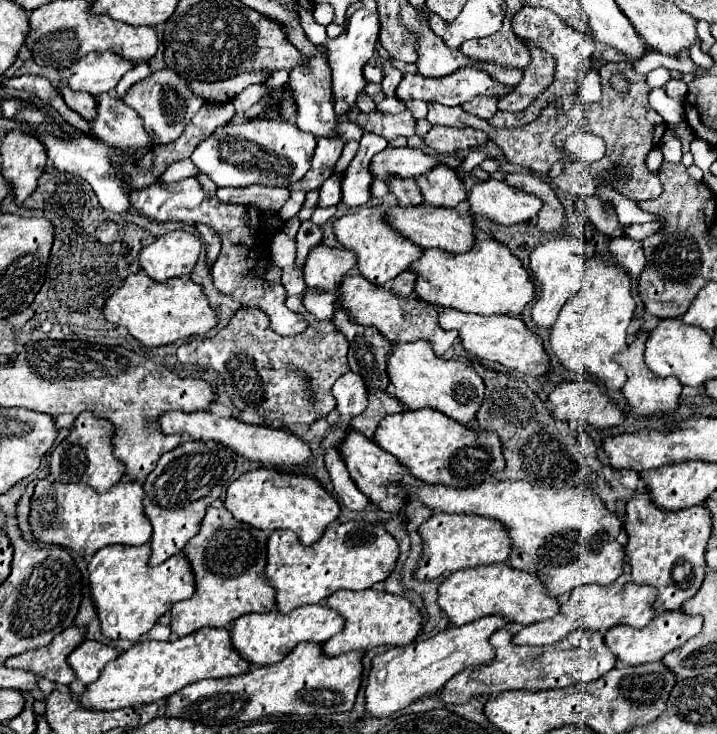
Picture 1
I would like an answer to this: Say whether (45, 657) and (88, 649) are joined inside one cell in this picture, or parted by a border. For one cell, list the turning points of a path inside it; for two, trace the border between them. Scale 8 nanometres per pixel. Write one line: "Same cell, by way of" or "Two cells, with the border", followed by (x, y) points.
Two cells, with the border (76, 678), (75, 671), (69, 666), (67, 658), (77, 648), (78, 643), (85, 639)

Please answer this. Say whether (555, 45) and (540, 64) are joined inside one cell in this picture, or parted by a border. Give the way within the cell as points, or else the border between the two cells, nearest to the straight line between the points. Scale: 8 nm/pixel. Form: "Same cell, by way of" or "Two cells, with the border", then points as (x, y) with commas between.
Two cells, with the border (498, 109), (511, 112), (525, 110), (554, 80), (553, 56), (545, 52), (545, 49), (541, 48), (539, 42), (518, 37)

